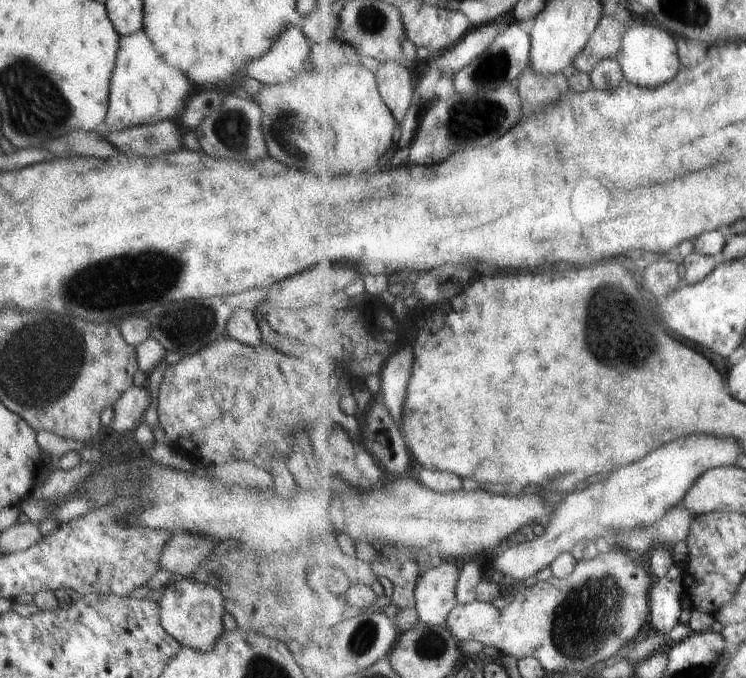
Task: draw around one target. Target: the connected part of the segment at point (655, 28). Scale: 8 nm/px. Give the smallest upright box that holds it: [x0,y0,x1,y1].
[618,20,684,88]

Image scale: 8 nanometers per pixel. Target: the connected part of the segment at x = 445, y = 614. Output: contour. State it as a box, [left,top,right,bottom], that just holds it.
[416,562,460,626]

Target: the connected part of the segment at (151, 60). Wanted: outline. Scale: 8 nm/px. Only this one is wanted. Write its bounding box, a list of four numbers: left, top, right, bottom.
[105,28,194,132]

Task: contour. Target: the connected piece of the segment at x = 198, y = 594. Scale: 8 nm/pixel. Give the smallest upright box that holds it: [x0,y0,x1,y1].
[157,576,225,652]

